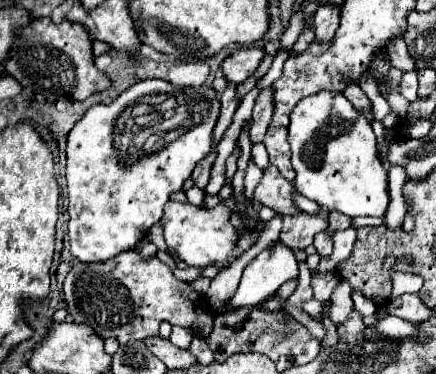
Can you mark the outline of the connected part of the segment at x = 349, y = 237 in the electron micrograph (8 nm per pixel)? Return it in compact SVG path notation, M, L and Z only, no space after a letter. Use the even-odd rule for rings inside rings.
M350 226L346 230L336 230L332 236L334 236L334 252L330 256L326 256L324 260L320 260L318 268L313 274L328 272L328 270L336 270L344 260L350 258L350 252L352 252L352 246L356 242L356 226Z

